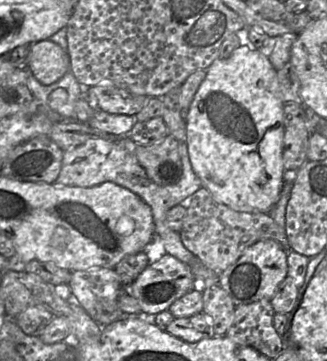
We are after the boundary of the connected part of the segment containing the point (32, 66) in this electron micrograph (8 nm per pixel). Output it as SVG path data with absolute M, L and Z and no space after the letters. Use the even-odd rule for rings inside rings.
M51 39L30 45L26 68L43 85L61 79L70 70L70 59L66 50Z

